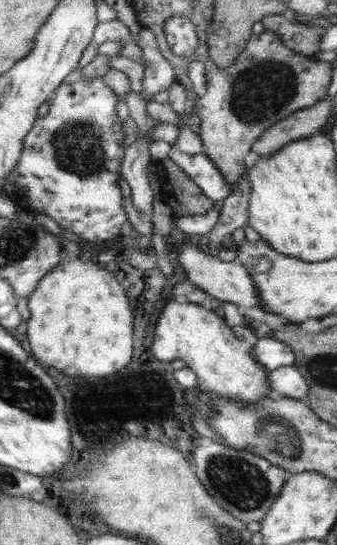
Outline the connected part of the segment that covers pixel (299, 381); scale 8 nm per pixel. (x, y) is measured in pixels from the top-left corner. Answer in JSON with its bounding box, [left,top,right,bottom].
[267,364,308,402]

